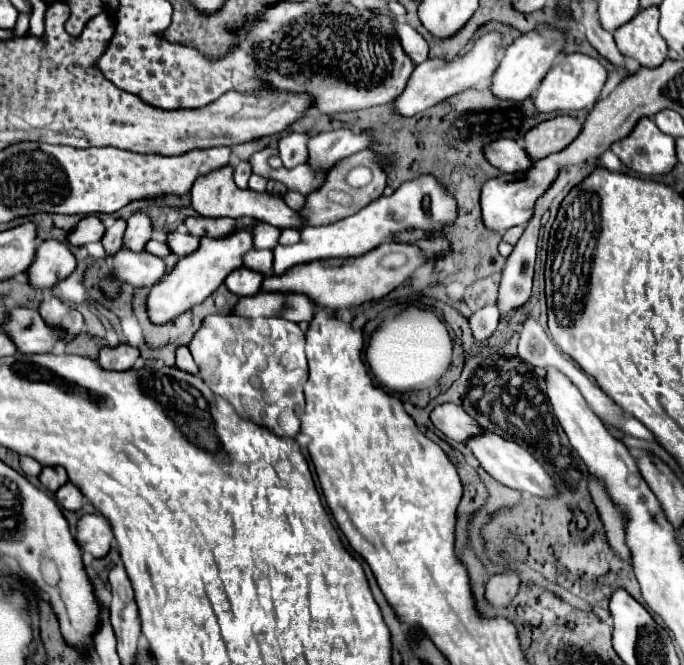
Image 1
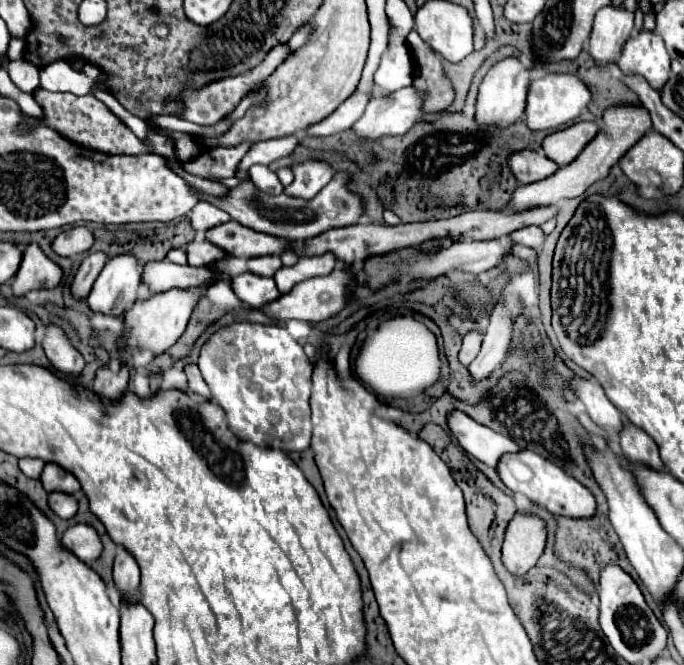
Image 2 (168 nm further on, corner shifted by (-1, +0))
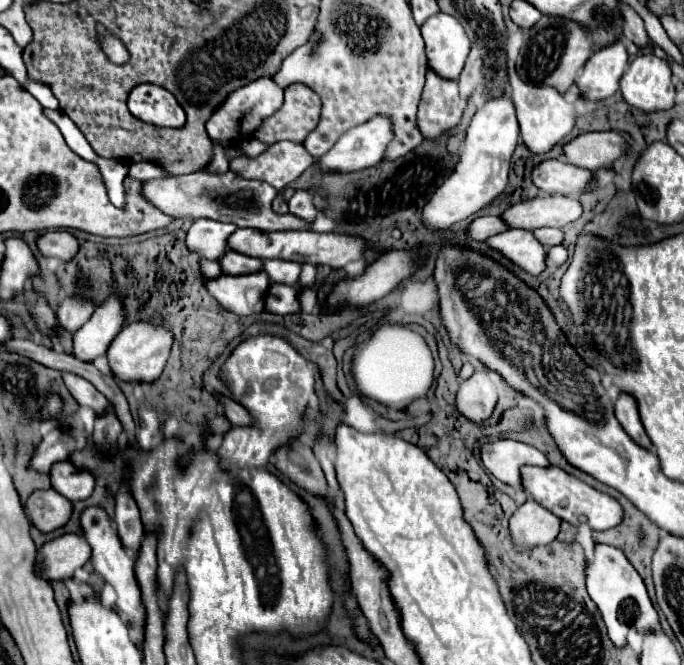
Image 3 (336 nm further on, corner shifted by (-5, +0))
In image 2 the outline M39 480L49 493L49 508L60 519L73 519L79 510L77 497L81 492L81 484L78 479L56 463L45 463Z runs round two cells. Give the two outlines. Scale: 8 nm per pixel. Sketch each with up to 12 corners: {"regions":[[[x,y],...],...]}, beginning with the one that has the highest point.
{"regions":[[[45,463],[39,480],[48,493],[81,492],[78,479]],[[49,493],[49,508],[60,519],[73,519],[78,494]]]}

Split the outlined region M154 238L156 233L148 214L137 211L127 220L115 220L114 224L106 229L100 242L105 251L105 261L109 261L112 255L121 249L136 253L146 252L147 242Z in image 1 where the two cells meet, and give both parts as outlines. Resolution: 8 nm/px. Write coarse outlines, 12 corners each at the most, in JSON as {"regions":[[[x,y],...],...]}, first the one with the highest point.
{"regions":[[[144,211],[127,220],[122,249],[146,252],[156,238],[152,221]],[[117,219],[100,241],[105,261],[122,249],[125,219]]]}

